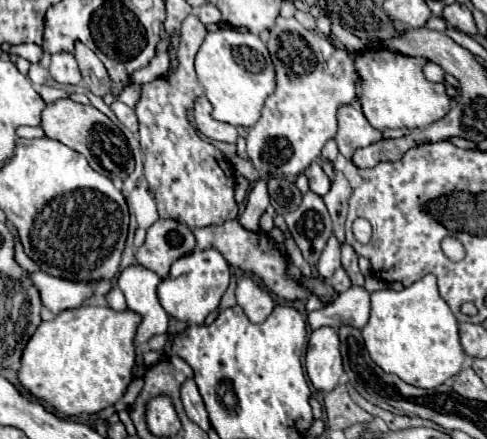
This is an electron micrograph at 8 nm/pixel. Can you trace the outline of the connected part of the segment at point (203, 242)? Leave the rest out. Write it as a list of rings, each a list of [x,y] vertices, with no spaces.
[[[229,220],[221,226],[205,226],[205,228],[195,228],[193,230],[193,236],[197,240],[197,248],[217,248],[231,266],[235,268],[241,268],[243,272],[251,272],[255,276],[259,276],[265,286],[281,296],[281,298],[287,298],[287,300],[295,300],[295,298],[305,298],[307,292],[297,284],[297,282],[291,282],[285,278],[285,266],[287,266],[287,256],[285,252],[273,244],[273,240],[269,238],[269,234],[259,234],[259,232],[249,232],[245,230],[237,220]]]

